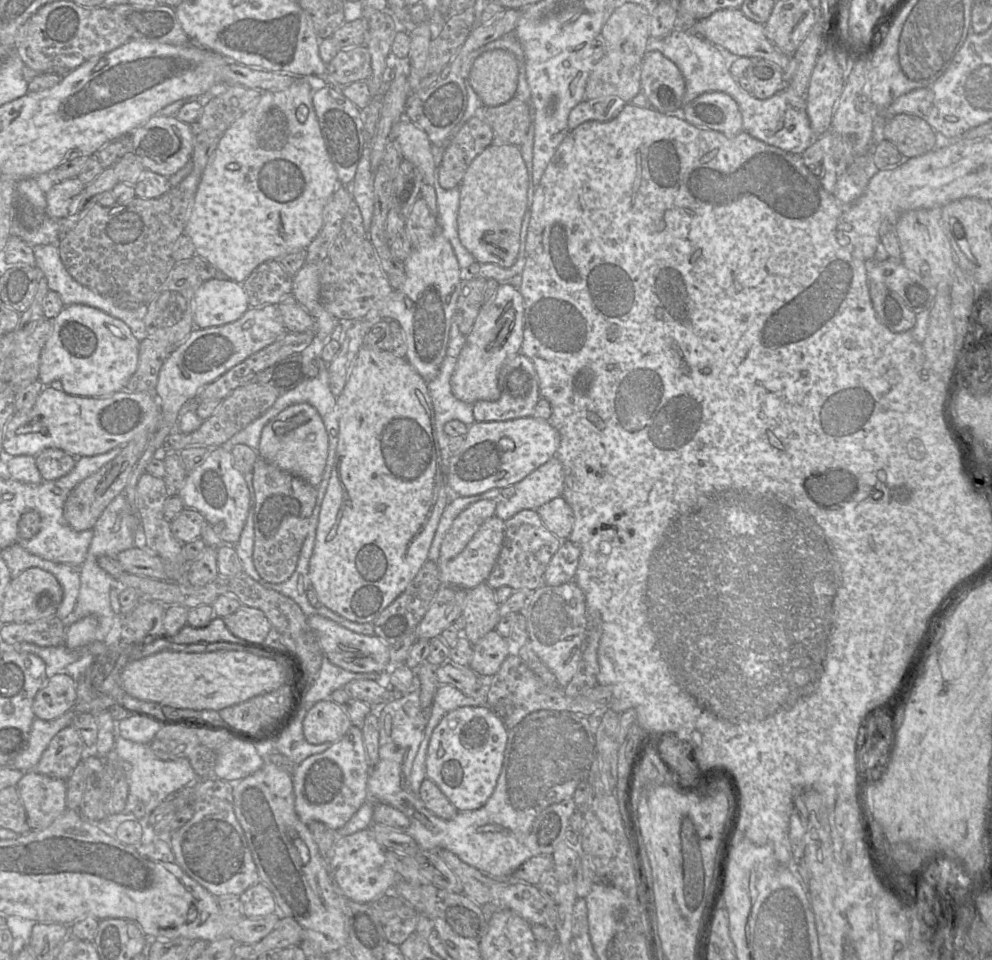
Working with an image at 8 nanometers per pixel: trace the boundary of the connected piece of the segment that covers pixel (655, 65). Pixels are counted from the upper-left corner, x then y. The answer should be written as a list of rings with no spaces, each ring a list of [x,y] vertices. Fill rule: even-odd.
[[[659,51],[646,52],[640,81],[654,109],[663,114],[680,114],[686,86],[674,62]]]

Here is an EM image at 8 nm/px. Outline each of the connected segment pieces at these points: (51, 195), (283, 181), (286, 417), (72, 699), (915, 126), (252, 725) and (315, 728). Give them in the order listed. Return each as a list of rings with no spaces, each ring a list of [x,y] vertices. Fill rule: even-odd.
[[[77,178],[55,183],[46,192],[46,215],[50,218],[61,219],[74,214],[83,197],[85,187],[86,185]]]
[[[298,78],[286,89],[262,92],[259,100],[223,133],[215,152],[203,170],[195,195],[192,214],[187,223],[185,234],[191,238],[196,249],[196,256],[207,260],[220,271],[224,278],[218,279],[229,279],[238,284],[242,284],[260,264],[305,250],[320,232],[323,226],[324,207],[332,195],[342,185],[327,152],[320,125],[313,107],[312,97],[315,88],[316,84],[313,80],[308,78]],[[300,106],[305,106],[306,111],[308,112],[304,122],[300,122],[296,117],[296,113]]]
[[[300,403],[287,407],[264,426],[257,452],[279,469],[318,487],[323,479],[328,449],[329,437],[318,411],[310,404]]]
[[[55,674],[48,678],[33,701],[36,718],[53,720],[72,710],[77,700],[76,682],[72,677]]]
[[[908,113],[888,118],[883,127],[883,138],[890,141],[905,158],[921,156],[937,145],[936,131],[922,118]]]
[[[287,685],[254,696],[244,702],[218,711],[222,725],[256,733],[263,726],[282,717],[290,705],[290,688]]]
[[[330,699],[315,703],[305,714],[303,734],[313,745],[334,743],[340,740],[352,726],[342,708]]]

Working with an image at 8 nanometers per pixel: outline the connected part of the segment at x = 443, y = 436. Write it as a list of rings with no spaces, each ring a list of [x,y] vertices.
[[[452,322],[447,353],[441,365],[438,375],[427,381],[427,387],[432,400],[435,422],[436,437],[441,450],[442,459],[450,459],[453,453],[448,447],[449,435],[443,427],[452,420],[458,420],[470,426],[475,422],[473,415],[473,405],[457,399],[451,390],[451,376],[454,372],[458,355],[466,342],[463,335],[454,322]]]

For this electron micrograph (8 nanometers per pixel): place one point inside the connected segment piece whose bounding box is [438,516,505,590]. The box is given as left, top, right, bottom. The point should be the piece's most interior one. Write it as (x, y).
(472, 567)

